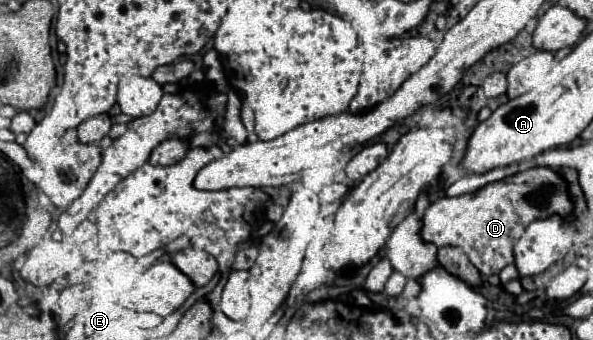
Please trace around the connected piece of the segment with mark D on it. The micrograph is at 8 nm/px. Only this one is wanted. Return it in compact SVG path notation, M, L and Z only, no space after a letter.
M534 167L506 177L506 181L490 183L472 195L442 197L432 201L424 213L420 237L424 243L434 243L436 247L452 245L462 249L470 257L472 265L484 277L490 277L514 261L512 247L516 243L516 231L524 233L528 223L554 213L568 219L570 211L572 205L566 181L548 167Z

